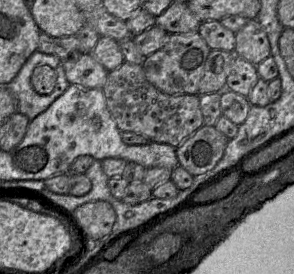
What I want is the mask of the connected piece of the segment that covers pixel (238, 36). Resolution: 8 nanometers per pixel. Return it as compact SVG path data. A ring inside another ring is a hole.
M257 19L249 20L235 33L234 53L254 65L271 55L267 34Z

